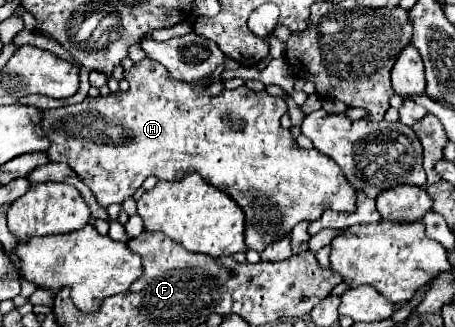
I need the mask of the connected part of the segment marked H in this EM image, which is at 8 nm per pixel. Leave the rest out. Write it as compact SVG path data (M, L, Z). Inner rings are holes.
M149 58L127 70L125 78L131 84L127 92L109 94L105 98L85 98L73 106L45 110L45 120L41 122L45 136L49 136L49 160L69 164L91 188L103 208L123 204L123 200L131 198L149 176L175 180L199 172L205 182L227 192L243 208L247 218L245 244L257 252L263 252L267 244L281 240L297 222L317 220L323 210L355 210L355 190L341 174L341 168L315 148L301 150L291 136L291 130L281 128L279 118L287 112L287 102L283 98L269 96L265 90L253 92L247 86L209 96L203 82L187 84L173 80L165 66Z

